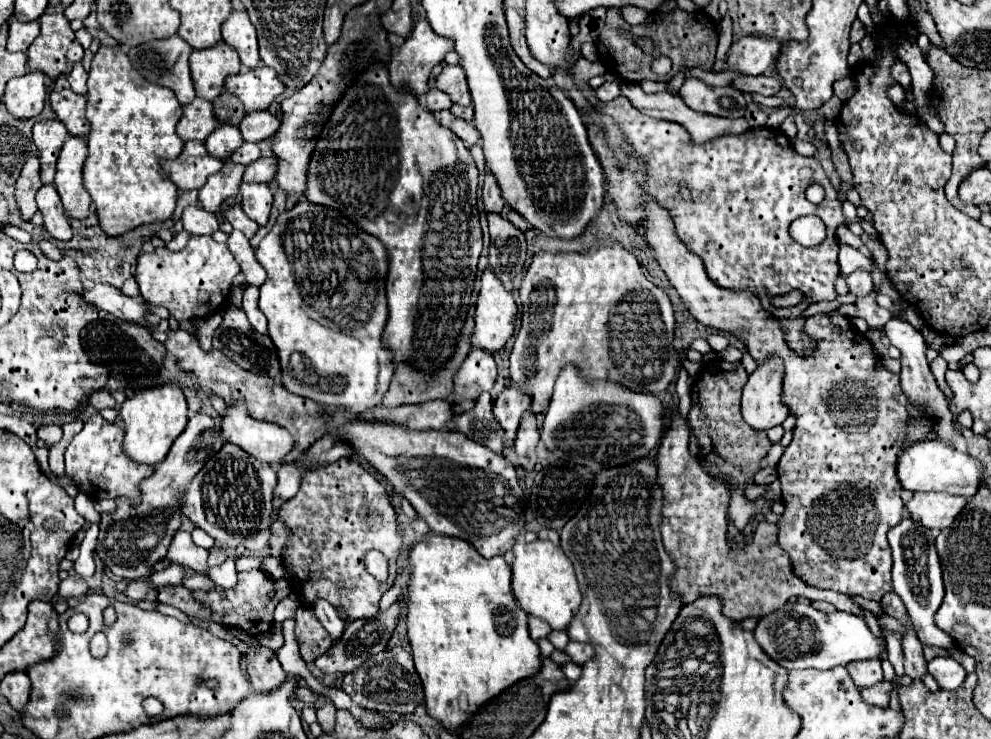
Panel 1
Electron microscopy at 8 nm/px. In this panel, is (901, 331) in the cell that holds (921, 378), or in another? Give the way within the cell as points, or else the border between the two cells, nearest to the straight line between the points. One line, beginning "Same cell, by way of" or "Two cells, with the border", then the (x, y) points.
Same cell, by way of (910, 354)

